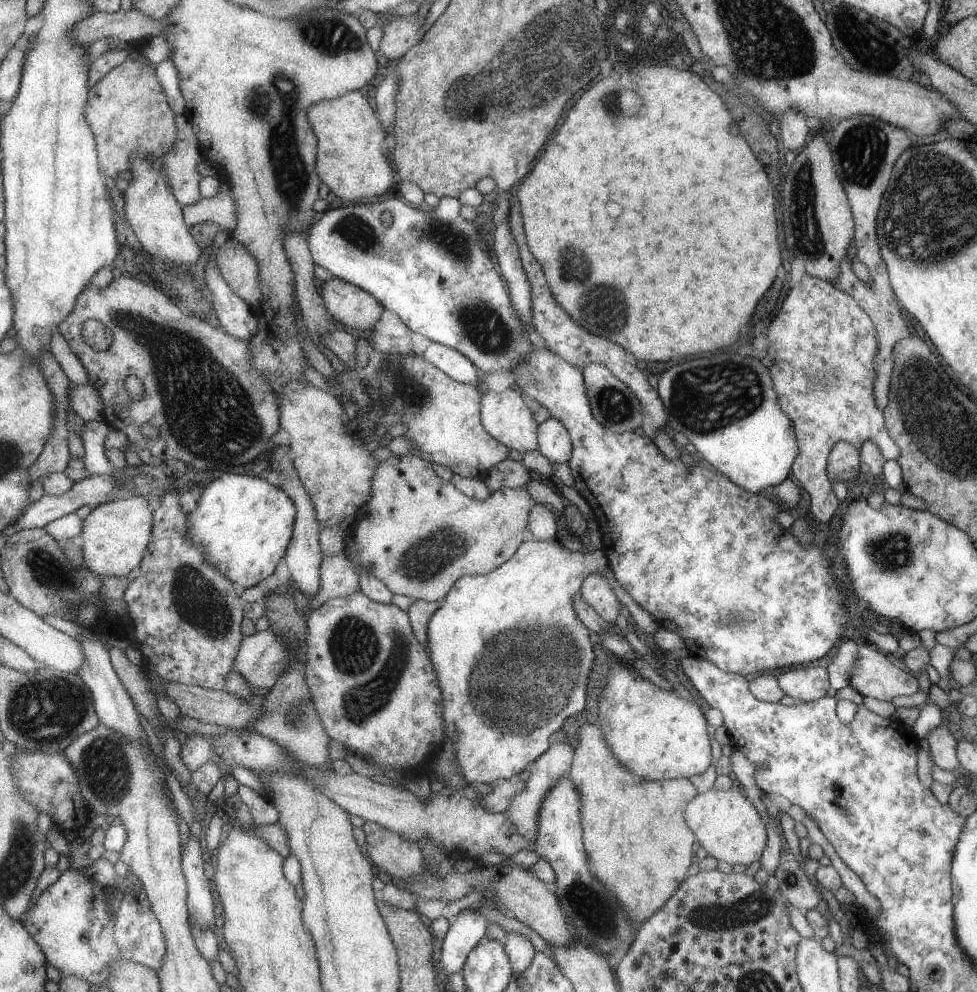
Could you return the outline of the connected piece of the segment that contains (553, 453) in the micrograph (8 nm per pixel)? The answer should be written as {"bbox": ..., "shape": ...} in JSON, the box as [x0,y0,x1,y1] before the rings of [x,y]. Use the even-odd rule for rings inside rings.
{"bbox":[537,417,572,462],"shape":[[[549,417],[539,424],[537,451],[550,462],[568,462],[572,445],[567,430],[555,420]]]}

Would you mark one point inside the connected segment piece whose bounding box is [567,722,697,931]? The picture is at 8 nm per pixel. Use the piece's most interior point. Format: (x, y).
(637, 842)

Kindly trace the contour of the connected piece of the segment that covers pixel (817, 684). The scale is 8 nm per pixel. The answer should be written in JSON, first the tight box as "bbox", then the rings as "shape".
{"bbox":[776,664,830,703],"shape":[[[810,664],[779,674],[776,682],[783,695],[798,703],[819,700],[826,696],[830,688],[827,670]]]}

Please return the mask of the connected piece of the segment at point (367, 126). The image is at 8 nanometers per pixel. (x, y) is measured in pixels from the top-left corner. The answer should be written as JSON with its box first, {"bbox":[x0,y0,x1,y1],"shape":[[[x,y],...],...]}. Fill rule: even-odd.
{"bbox":[306,90,389,204],"shape":[[[359,90],[310,104],[306,119],[311,123],[311,128],[314,128],[315,136],[318,136],[318,175],[328,190],[344,204],[379,196],[389,188],[389,162],[379,150],[386,134],[378,123],[379,119],[375,118],[373,108],[359,94]]]}

